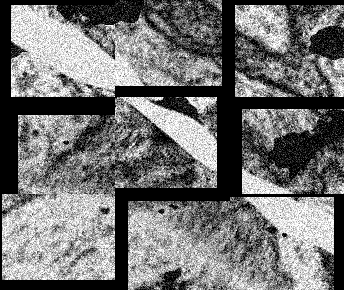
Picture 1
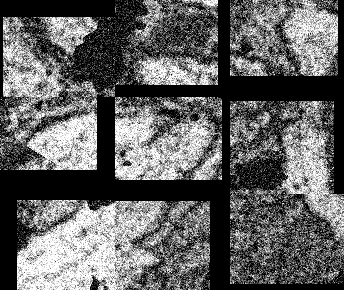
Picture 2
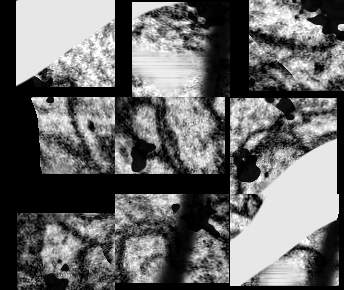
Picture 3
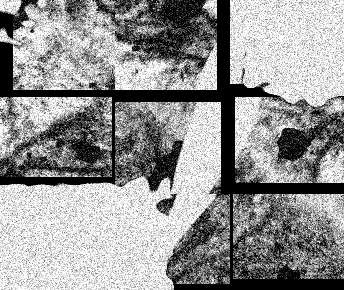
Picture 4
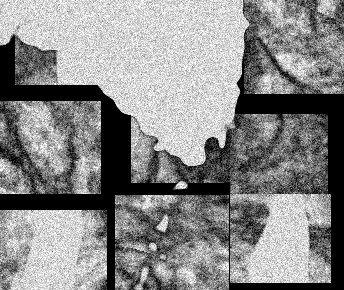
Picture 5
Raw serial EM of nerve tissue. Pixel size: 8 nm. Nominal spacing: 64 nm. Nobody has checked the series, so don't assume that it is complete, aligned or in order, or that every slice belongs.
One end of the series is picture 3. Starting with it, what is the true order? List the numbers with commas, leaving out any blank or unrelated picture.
3, 5, 4, 1, 2

